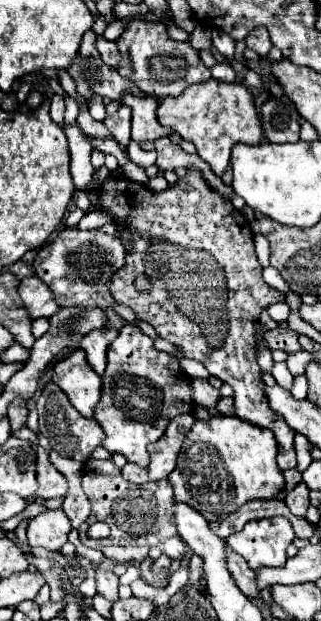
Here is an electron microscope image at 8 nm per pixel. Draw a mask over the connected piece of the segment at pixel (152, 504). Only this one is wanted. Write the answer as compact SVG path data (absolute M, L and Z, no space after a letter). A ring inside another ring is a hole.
M89 459L87 469L83 473L83 489L87 493L87 499L91 503L91 515L79 529L79 539L85 547L103 549L107 545L125 545L125 547L157 547L171 559L183 559L187 553L185 541L177 537L177 525L173 525L173 487L167 479L159 481L159 491L155 495L159 497L141 497L141 489L133 483L127 483L121 477L121 469L109 459L109 461L97 461ZM97 521L103 521L111 527L111 535L103 541L91 541L85 533L85 529Z

